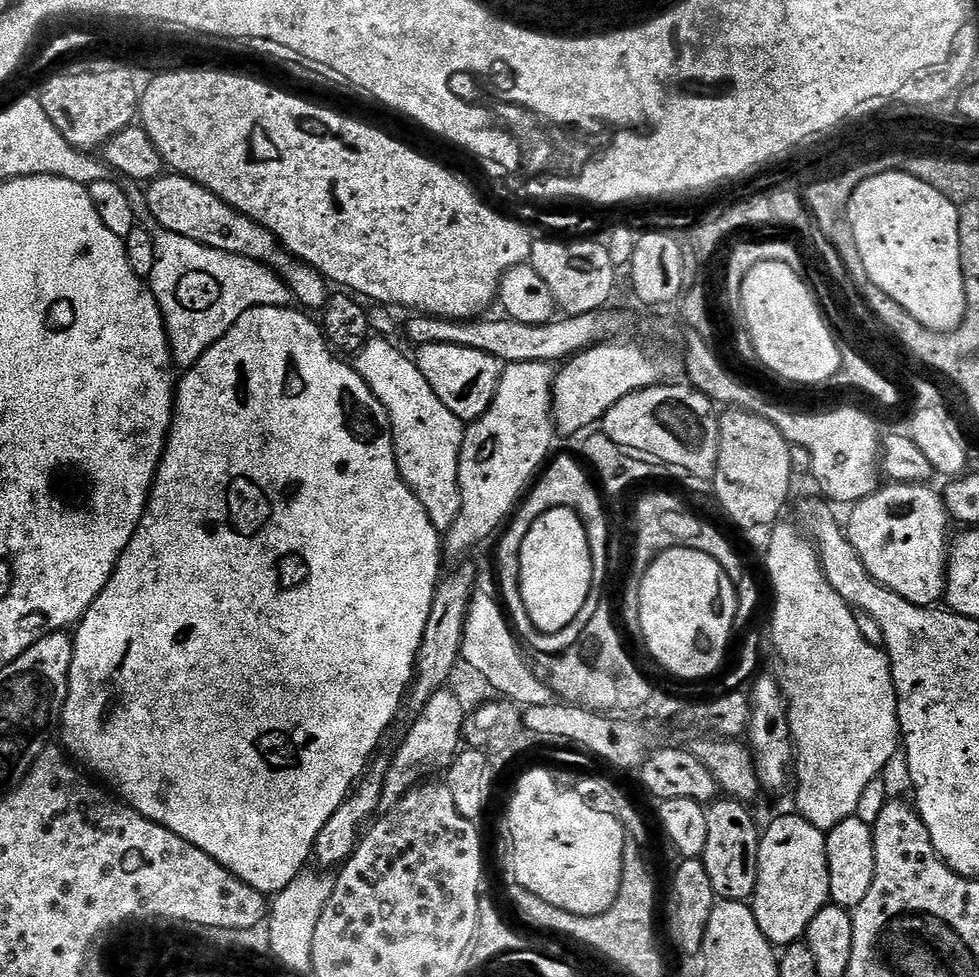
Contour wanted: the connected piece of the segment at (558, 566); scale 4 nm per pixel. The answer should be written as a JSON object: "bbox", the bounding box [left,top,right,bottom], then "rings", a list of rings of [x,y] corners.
{"bbox":[520,508,597,632],"rings":[[[555,508],[530,526],[520,551],[520,585],[526,614],[539,632],[572,628],[580,620],[582,606],[588,604],[592,575],[597,565],[592,558],[586,526],[573,508]]]}

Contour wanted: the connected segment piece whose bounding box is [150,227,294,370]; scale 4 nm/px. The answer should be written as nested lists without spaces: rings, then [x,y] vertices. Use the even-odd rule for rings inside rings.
[[[157,227],[152,232],[154,238],[154,270],[150,277],[150,287],[158,302],[160,312],[164,316],[164,325],[168,331],[168,342],[172,345],[172,359],[175,367],[187,370],[218,342],[246,314],[255,308],[286,308],[293,303],[291,289],[279,275],[266,264],[238,254],[227,253],[226,250],[212,249],[202,242],[182,237],[168,229]]]

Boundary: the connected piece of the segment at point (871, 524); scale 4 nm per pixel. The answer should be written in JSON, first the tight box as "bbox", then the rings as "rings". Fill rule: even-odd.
{"bbox":[846,482,950,609],"rings":[[[895,482],[885,483],[874,494],[870,494],[865,500],[859,500],[858,503],[851,505],[848,516],[848,524],[846,523],[846,538],[852,544],[852,549],[858,554],[860,562],[866,566],[866,570],[873,576],[883,588],[894,590],[894,594],[898,594],[902,598],[906,598],[908,604],[916,604],[922,609],[927,609],[929,606],[936,606],[936,604],[945,599],[946,596],[946,573],[948,570],[948,553],[950,551],[950,535],[948,536],[948,524],[950,525],[949,512],[947,506],[944,504],[943,495],[939,491],[928,488],[927,483],[923,484],[898,484]]]}

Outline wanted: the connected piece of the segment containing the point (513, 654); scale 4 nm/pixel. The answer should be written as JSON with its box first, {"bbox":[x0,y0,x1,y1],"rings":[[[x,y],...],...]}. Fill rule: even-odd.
{"bbox":[462,590,554,709],"rings":[[[477,590],[472,594],[462,634],[462,659],[493,687],[496,694],[505,700],[511,700],[517,706],[530,709],[553,703],[554,693],[551,687],[541,677],[540,681],[532,673],[531,666],[524,661],[524,656],[520,653],[521,645],[513,633],[511,624],[508,623],[501,601],[495,595],[492,596],[487,596],[483,590]]]}

